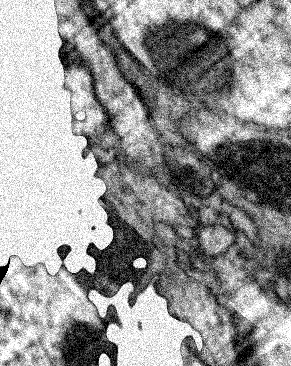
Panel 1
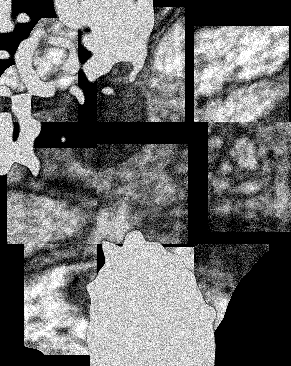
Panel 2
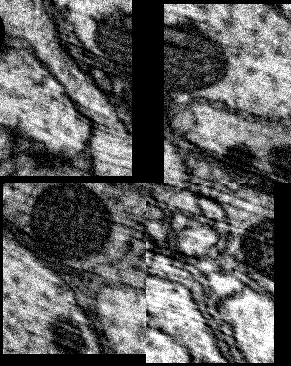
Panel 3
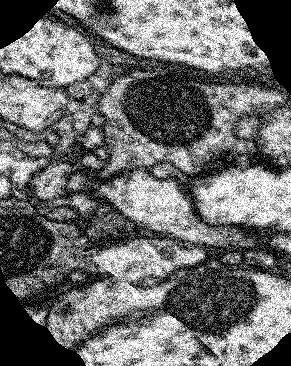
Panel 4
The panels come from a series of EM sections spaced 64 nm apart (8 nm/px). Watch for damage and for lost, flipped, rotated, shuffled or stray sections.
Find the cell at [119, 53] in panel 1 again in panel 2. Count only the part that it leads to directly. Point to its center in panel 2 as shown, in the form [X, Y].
[75, 251]

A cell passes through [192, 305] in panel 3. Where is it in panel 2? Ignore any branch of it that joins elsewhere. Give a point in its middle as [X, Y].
[239, 113]

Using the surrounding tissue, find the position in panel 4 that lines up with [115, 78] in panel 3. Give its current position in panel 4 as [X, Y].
[214, 267]

